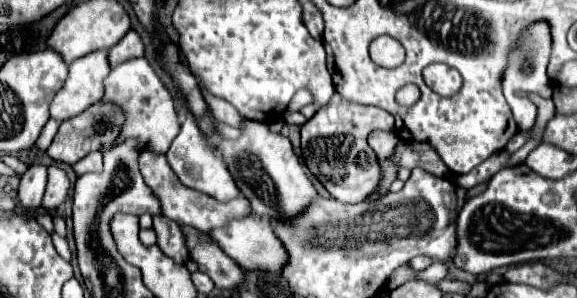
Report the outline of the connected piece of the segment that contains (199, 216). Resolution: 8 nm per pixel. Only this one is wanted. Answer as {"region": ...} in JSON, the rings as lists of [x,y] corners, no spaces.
{"region":[[[140,153],[140,173],[144,175],[144,181],[146,185],[158,195],[158,199],[162,201],[162,215],[176,221],[178,225],[184,225],[184,227],[194,227],[198,231],[204,231],[204,233],[210,233],[214,227],[224,227],[224,223],[230,223],[232,219],[242,219],[244,215],[250,215],[250,203],[244,195],[238,195],[236,199],[230,199],[228,203],[220,203],[218,199],[212,199],[210,195],[204,195],[196,189],[188,189],[184,187],[176,173],[170,169],[168,161],[164,155],[154,155],[154,153]]]}

